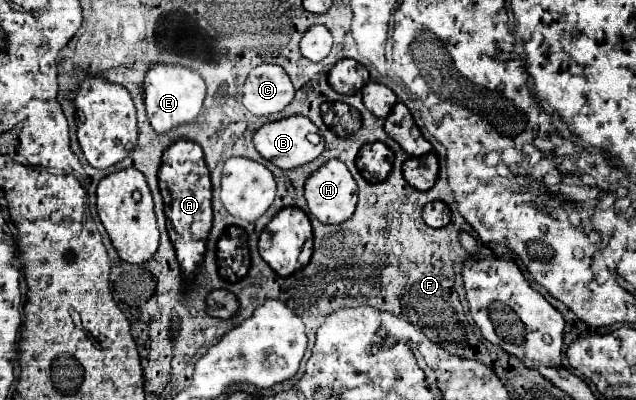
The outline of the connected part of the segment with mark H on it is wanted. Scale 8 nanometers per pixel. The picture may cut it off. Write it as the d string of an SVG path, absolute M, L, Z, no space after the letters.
M331 159L305 183L309 211L321 221L339 225L347 221L357 205L357 185L343 161Z

